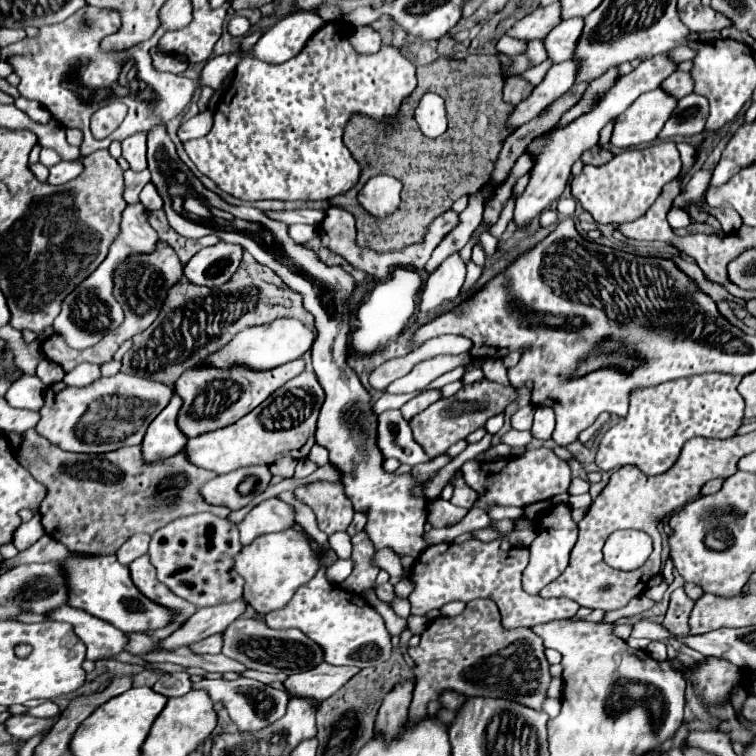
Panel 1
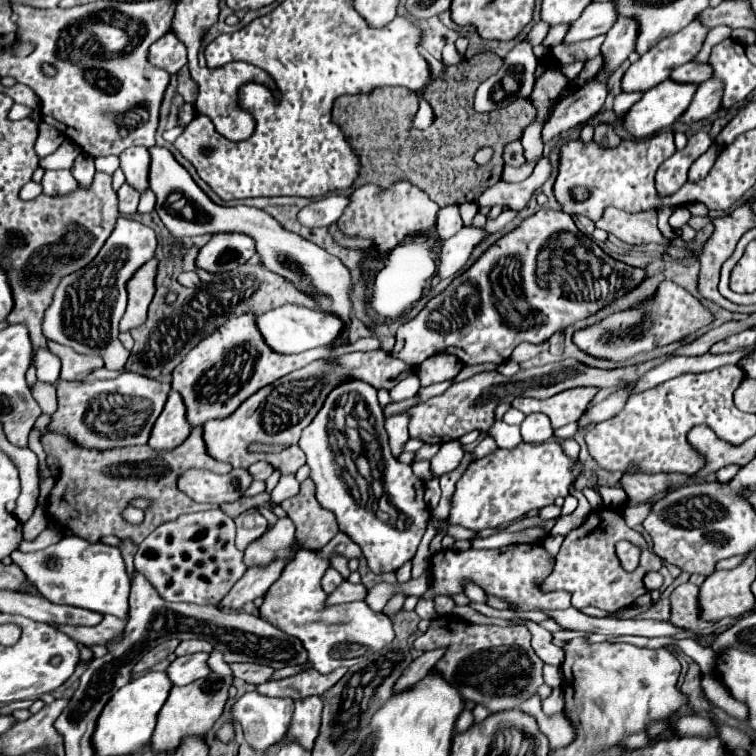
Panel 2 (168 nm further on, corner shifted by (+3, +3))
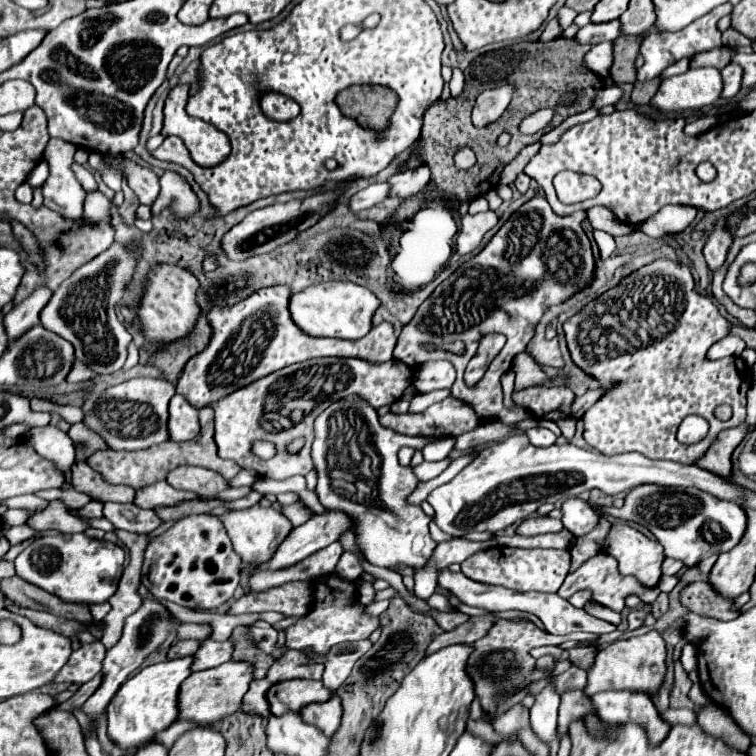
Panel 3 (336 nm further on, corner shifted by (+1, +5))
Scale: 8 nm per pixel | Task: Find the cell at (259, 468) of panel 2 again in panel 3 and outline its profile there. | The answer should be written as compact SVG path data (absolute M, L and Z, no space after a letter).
M241 469L229 483L231 483L231 487L241 487L241 485L253 485L255 483L255 479L257 479L259 475L255 473L255 471L245 471L245 469Z

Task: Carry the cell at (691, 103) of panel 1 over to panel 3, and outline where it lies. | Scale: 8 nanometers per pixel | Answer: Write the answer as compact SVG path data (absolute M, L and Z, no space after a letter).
M727 65L723 71L723 91L721 91L721 99L731 99L739 93L741 87L741 67L739 65Z

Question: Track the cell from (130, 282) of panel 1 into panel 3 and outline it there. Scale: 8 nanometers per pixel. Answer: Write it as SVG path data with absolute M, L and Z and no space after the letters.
M75 361L65 381L67 381L67 383L81 383L81 381L89 381L89 379L93 379L93 377L97 377L97 373L95 373L93 369L89 369L83 361Z

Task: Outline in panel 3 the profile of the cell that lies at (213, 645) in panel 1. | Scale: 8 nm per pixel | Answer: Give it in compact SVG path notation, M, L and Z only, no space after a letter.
M179 641L173 643L173 647L169 649L169 659L177 659L177 657L189 657L199 649L201 641Z

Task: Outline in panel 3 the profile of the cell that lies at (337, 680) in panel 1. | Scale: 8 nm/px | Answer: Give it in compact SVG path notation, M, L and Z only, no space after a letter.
M291 679L273 685L267 691L267 701L271 705L271 713L285 713L285 711L299 711L307 703L327 701L331 697L331 689L327 689L321 681L311 679Z

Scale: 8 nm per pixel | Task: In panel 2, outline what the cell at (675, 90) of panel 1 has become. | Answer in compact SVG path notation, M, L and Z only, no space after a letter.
M689 61L681 67L677 67L671 73L671 79L681 81L681 83L703 83L707 79L711 79L711 65L709 63L697 63L697 61Z

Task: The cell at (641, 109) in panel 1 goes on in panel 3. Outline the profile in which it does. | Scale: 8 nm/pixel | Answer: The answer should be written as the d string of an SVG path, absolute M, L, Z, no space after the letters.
M701 67L689 69L683 75L663 79L657 93L651 99L651 107L661 113L697 111L713 105L721 93L719 69Z

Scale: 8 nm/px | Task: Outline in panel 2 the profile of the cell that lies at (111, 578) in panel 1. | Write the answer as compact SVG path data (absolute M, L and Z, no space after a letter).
M73 535L63 537L59 543L49 545L43 551L35 553L13 551L11 559L15 565L21 567L21 571L37 587L37 591L51 603L83 607L103 615L111 613L115 617L127 619L129 575L125 573L125 563L117 547L103 543L87 543L85 539Z

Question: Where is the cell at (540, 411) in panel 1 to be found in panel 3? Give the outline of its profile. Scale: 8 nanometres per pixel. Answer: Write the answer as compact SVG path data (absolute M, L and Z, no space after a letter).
M533 427L533 429L529 429L527 431L527 437L529 437L529 441L533 443L533 445L537 445L537 447L549 447L549 445L553 445L555 443L555 433L551 433L549 429L545 429L545 427Z

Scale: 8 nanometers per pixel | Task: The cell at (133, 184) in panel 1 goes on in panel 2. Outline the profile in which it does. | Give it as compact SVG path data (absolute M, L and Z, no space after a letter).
M125 183L117 195L119 195L119 211L123 215L135 215L137 203L139 203L139 193L135 189L131 189L131 185Z

